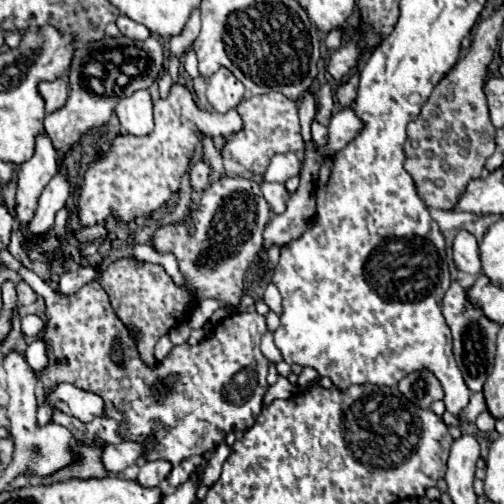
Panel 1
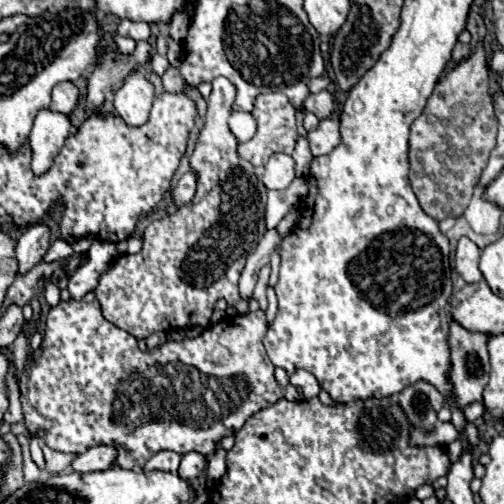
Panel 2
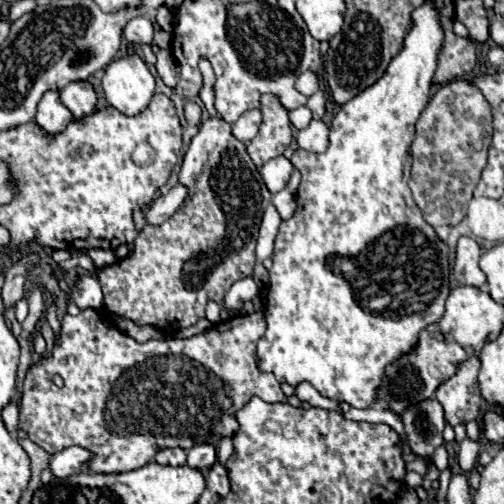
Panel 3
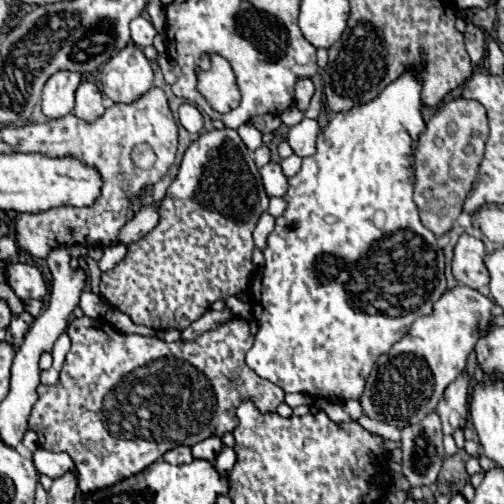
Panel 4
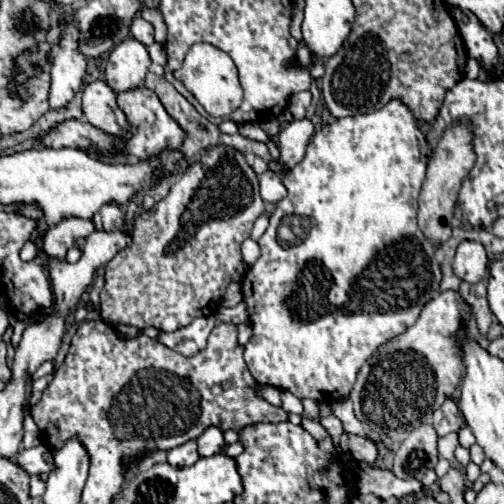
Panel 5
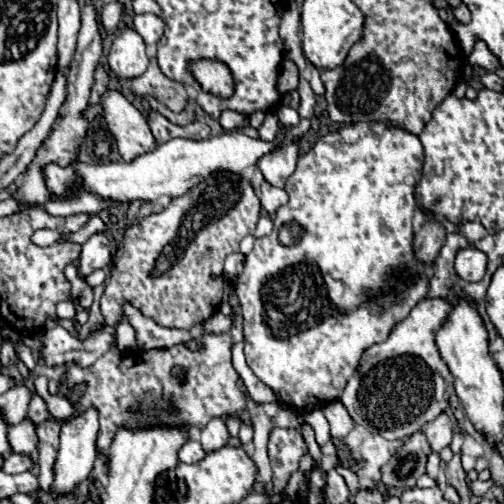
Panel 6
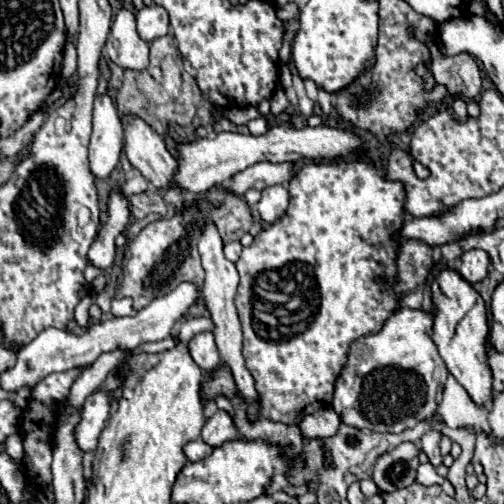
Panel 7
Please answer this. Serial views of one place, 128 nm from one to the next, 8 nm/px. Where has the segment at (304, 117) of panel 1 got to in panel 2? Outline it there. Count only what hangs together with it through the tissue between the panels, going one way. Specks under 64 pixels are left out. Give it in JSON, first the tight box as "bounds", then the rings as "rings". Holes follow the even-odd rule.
{"bounds":[292,136,314,178],"rings":[[[300,136],[300,138],[298,138],[298,144],[296,144],[294,152],[292,152],[292,158],[296,160],[296,176],[304,178],[304,176],[308,174],[310,162],[312,162],[312,158],[314,158],[312,152],[310,152],[310,146],[308,146],[306,136]]]}

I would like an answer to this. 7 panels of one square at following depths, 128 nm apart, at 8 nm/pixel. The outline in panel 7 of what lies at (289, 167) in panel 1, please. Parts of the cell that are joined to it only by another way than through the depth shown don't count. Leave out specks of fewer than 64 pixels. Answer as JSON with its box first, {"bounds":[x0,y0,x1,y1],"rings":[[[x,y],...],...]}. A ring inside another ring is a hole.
{"bounds":[256,186,288,224],"rings":[[[270,186],[262,190],[262,198],[256,204],[260,218],[268,224],[276,222],[288,208],[288,190],[284,186]]]}

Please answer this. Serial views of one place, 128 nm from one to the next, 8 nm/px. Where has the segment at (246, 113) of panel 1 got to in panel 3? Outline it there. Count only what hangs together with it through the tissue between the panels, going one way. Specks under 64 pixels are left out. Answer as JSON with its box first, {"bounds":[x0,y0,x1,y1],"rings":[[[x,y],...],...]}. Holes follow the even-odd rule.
{"bounds":[248,94,292,168],"rings":[[[264,94],[260,98],[262,124],[256,138],[248,144],[248,154],[258,168],[266,164],[270,158],[280,156],[292,142],[292,124],[288,118],[288,110],[280,104],[278,96]]]}

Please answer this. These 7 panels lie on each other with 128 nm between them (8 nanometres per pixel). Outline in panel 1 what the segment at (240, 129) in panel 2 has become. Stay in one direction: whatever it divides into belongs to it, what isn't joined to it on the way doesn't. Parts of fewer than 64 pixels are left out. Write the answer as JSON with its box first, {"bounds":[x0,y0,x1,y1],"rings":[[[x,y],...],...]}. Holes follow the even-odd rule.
{"bounds":[78,88,240,226],"rings":[[[172,88],[166,100],[154,102],[154,132],[148,136],[116,136],[110,150],[88,168],[78,200],[78,218],[84,226],[100,224],[114,210],[124,222],[158,210],[180,190],[180,178],[186,174],[192,154],[198,146],[198,132],[232,136],[240,130],[236,110],[226,114],[202,112],[192,100],[188,88]]]}

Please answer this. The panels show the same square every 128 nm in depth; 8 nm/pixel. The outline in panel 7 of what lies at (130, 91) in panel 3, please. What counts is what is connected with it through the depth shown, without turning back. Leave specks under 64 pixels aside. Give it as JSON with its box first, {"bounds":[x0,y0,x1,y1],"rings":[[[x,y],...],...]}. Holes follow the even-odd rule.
{"bounds":[104,10,148,70],"rings":[[[120,10],[104,46],[108,58],[126,70],[144,70],[148,66],[148,44],[136,32],[136,18],[130,10]]]}

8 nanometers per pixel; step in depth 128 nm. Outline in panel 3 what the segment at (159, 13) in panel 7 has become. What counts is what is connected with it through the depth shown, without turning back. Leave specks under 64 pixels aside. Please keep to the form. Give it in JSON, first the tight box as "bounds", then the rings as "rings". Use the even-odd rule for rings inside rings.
{"bounds":[124,16,154,44],"rings":[[[136,16],[124,26],[124,38],[128,42],[138,42],[138,44],[152,44],[154,36],[154,26],[148,18]]]}

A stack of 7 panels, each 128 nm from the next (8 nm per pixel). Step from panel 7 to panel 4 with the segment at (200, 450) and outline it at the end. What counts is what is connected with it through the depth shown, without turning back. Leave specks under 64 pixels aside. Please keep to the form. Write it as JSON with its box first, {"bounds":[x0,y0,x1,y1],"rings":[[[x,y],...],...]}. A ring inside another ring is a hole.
{"bounds":[164,446,194,464],"rings":[[[176,446],[164,454],[164,460],[168,464],[190,464],[194,458],[188,446]]]}

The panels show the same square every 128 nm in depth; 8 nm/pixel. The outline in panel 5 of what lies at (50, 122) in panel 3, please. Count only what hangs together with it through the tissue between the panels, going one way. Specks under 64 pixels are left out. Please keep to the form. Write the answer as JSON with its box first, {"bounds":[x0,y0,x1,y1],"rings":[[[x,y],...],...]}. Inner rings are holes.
{"bounds":[50,24,86,110],"rings":[[[66,24],[66,34],[60,40],[60,50],[56,50],[50,76],[50,110],[68,106],[86,76],[86,60],[78,52],[76,26],[72,24]]]}

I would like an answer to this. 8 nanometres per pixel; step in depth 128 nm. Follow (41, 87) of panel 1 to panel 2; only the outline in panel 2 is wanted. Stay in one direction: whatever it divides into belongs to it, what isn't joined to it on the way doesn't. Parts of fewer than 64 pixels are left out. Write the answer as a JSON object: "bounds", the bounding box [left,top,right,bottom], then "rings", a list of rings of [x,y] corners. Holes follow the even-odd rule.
{"bounds":[52,82,78,114],"rings":[[[60,82],[58,86],[52,88],[52,112],[60,114],[70,114],[78,104],[78,88],[72,82]]]}

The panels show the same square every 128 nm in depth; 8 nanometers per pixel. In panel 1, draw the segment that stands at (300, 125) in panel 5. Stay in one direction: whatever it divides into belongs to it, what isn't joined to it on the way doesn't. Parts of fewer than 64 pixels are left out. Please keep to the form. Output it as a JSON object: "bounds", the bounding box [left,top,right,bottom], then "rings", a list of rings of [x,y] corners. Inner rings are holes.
{"bounds":[318,108,364,154],"rings":[[[344,108],[342,112],[334,114],[328,124],[328,144],[318,148],[322,154],[334,154],[342,150],[348,142],[352,142],[360,130],[364,128],[364,122],[356,116],[352,108]]]}

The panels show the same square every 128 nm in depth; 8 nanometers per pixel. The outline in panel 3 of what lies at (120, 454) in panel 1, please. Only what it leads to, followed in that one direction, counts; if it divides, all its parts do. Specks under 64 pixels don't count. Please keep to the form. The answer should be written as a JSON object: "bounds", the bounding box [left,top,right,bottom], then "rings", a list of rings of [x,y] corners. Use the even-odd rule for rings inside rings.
{"bounds":[50,446,94,478],"rings":[[[70,446],[70,448],[52,456],[50,470],[56,478],[68,478],[72,474],[88,470],[88,462],[92,458],[94,458],[94,452],[80,448],[80,446]]]}

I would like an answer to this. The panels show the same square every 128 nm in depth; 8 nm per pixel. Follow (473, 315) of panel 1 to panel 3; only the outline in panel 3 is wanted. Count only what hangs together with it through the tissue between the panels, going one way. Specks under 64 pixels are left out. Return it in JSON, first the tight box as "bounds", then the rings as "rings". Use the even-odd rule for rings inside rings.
{"bounds":[434,356,482,426],"rings":[[[470,356],[468,360],[460,362],[456,366],[456,374],[444,380],[434,392],[434,396],[444,406],[446,420],[452,426],[480,418],[482,398],[478,388],[478,372],[480,372],[480,358]]]}

